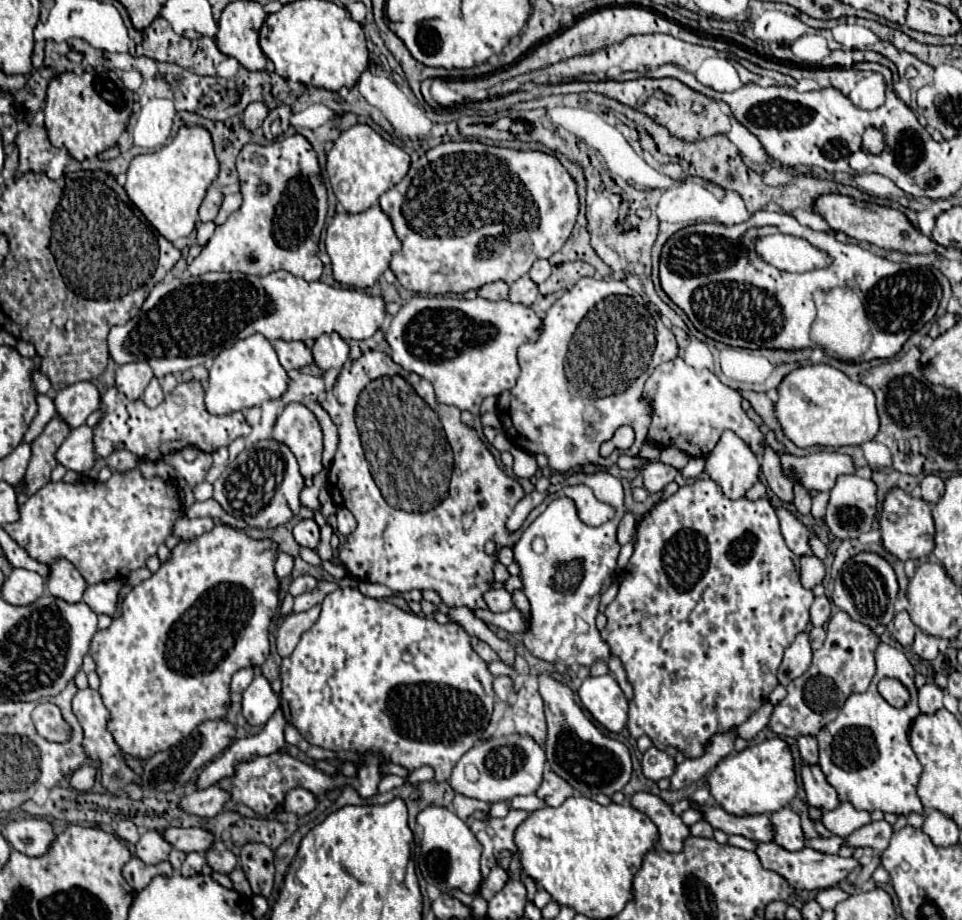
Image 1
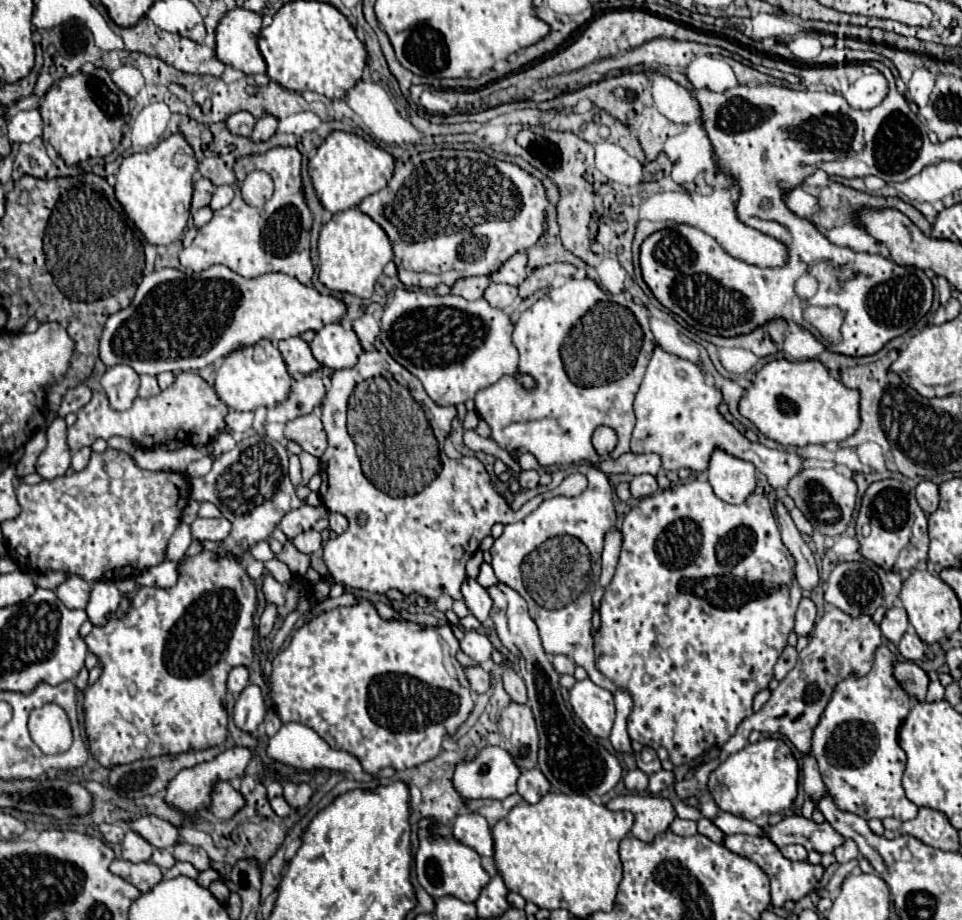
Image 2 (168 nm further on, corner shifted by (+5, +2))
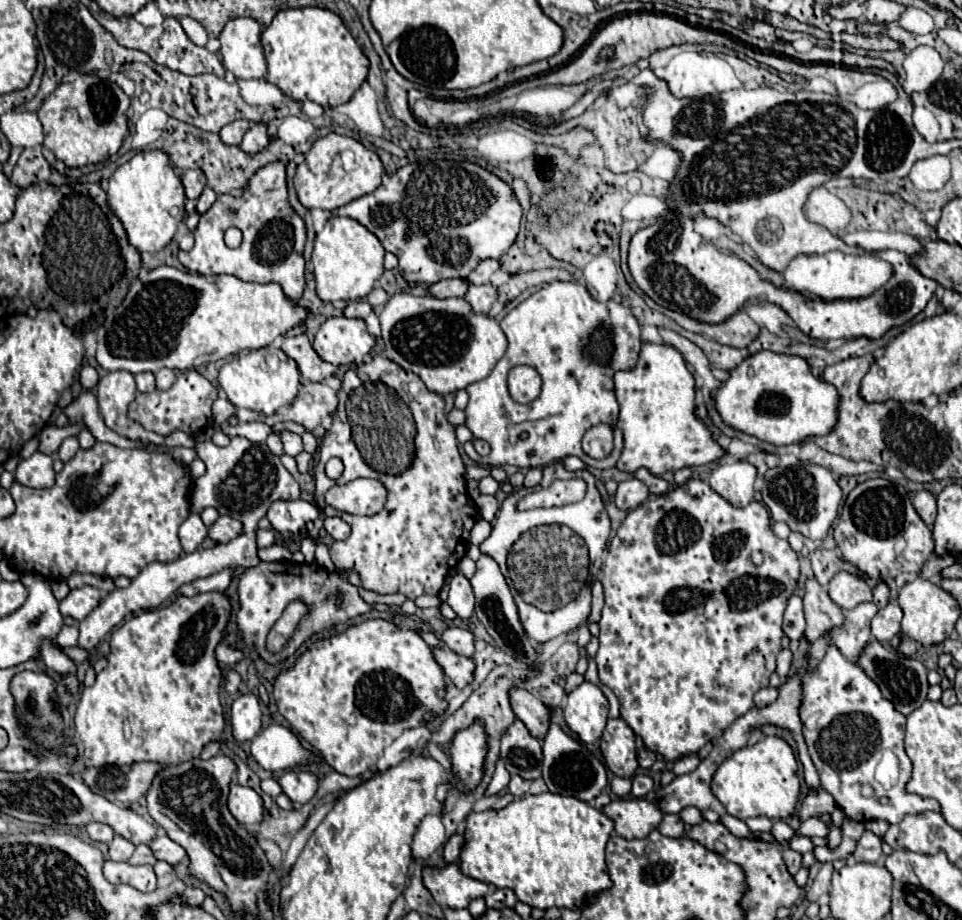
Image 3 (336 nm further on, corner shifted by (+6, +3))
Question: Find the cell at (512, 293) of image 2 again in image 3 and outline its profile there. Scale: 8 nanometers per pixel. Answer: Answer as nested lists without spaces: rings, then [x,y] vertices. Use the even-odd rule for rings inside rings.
[[[469,286],[469,292],[465,294],[465,300],[473,306],[473,312],[487,314],[493,302],[497,302],[499,290],[495,286]]]

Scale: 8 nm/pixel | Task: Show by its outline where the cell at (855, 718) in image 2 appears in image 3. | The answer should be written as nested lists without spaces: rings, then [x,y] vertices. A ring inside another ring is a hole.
[[[829,648],[817,672],[805,676],[803,692],[807,694],[799,714],[809,754],[819,772],[821,786],[835,798],[847,818],[857,822],[881,818],[889,824],[897,824],[905,814],[939,810],[939,804],[927,804],[927,798],[905,792],[905,782],[911,776],[911,760],[903,750],[905,716],[895,710],[893,702],[883,698],[879,686],[863,672],[863,668],[845,660],[837,648]],[[885,750],[893,750],[899,758],[899,780],[891,788],[883,788],[875,780],[875,768]],[[863,784],[873,786],[873,798],[861,794]]]

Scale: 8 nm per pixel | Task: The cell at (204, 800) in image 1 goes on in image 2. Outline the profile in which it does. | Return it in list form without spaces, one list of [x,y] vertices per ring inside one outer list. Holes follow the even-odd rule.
[[[218,783],[212,789],[210,813],[220,819],[230,819],[244,807],[244,803],[244,797],[230,783]]]

